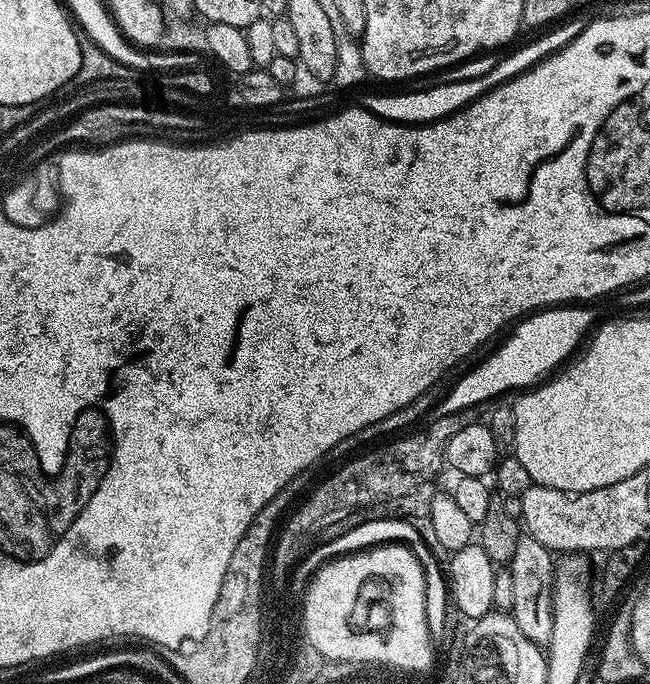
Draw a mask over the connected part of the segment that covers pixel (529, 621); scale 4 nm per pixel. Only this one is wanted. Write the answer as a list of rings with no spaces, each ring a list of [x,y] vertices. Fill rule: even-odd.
[[[521,534],[514,558],[507,564],[514,589],[514,602],[510,615],[518,622],[518,630],[530,638],[530,642],[547,646],[554,634],[554,610],[552,609],[552,591],[556,585],[556,565],[554,553],[542,546],[533,536]]]

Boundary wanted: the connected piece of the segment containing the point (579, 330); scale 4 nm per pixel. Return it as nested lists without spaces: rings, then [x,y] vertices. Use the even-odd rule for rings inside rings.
[[[580,304],[553,306],[541,309],[521,319],[514,332],[501,344],[500,348],[486,360],[468,371],[450,390],[440,406],[434,410],[436,416],[449,416],[462,412],[508,391],[524,390],[539,385],[564,358],[569,359],[572,350],[579,344],[584,334],[595,325],[593,307]]]

